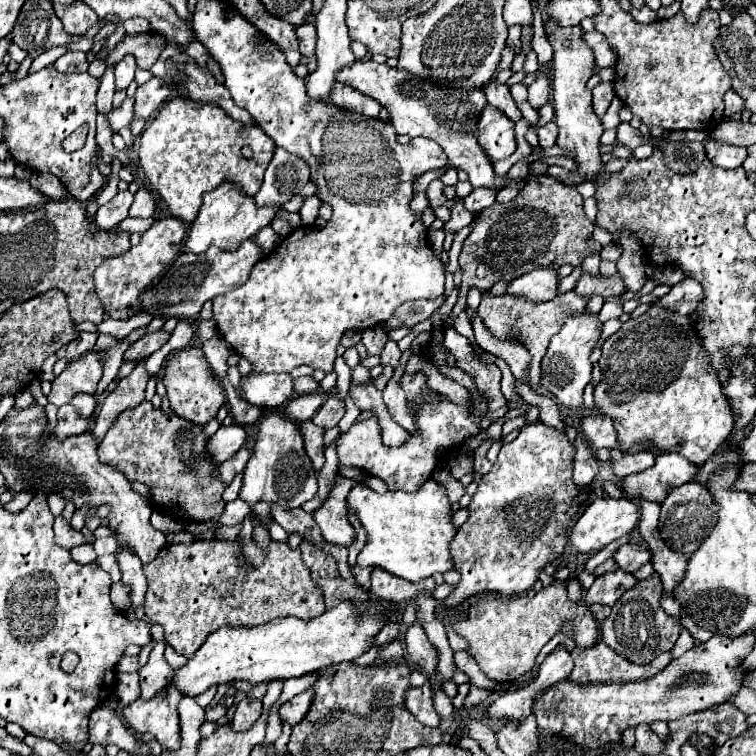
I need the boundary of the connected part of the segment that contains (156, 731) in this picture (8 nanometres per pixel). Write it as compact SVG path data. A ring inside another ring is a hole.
M176 688L160 690L154 698L142 700L126 706L122 716L126 726L136 734L154 734L154 738L168 750L180 748L180 726L178 726L178 702L182 694Z

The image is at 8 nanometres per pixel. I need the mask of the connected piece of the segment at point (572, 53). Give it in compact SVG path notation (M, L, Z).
M548 20L544 24L548 42L554 48L552 58L552 96L554 96L554 110L556 110L556 124L558 124L558 146L566 150L576 152L576 162L580 164L578 170L582 174L596 174L602 170L600 160L600 136L604 132L600 118L592 110L592 92L586 88L586 82L590 80L594 72L594 52L590 52L590 46L584 44L582 34L584 30L578 28L562 28L558 20Z

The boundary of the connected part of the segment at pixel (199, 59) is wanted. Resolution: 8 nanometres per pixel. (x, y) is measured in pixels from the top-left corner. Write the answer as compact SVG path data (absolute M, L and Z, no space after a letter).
M192 42L190 46L186 46L186 48L182 48L192 60L196 60L196 64L200 64L200 66L206 66L206 58L208 58L208 50L200 44L200 42Z

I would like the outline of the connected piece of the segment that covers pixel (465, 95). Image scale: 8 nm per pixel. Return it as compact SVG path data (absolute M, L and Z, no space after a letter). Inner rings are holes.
M356 60L354 64L342 68L338 72L338 80L354 86L362 94L378 100L390 114L390 122L394 124L398 134L408 136L424 136L434 142L438 142L448 160L454 162L456 168L462 168L468 172L468 180L474 188L486 186L494 190L502 190L506 186L506 176L496 176L494 166L488 160L488 156L482 152L482 146L478 144L476 136L476 122L482 114L482 108L486 106L486 96L482 88L444 88L434 86L432 82L410 76L410 72L402 72L398 68L390 68L388 64L378 64L374 60Z

